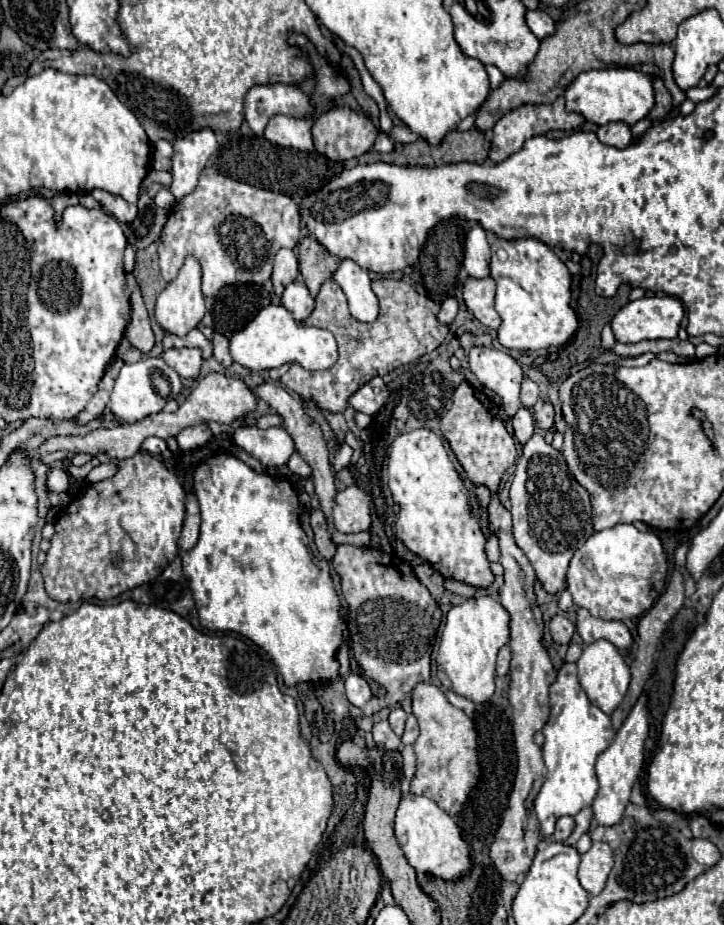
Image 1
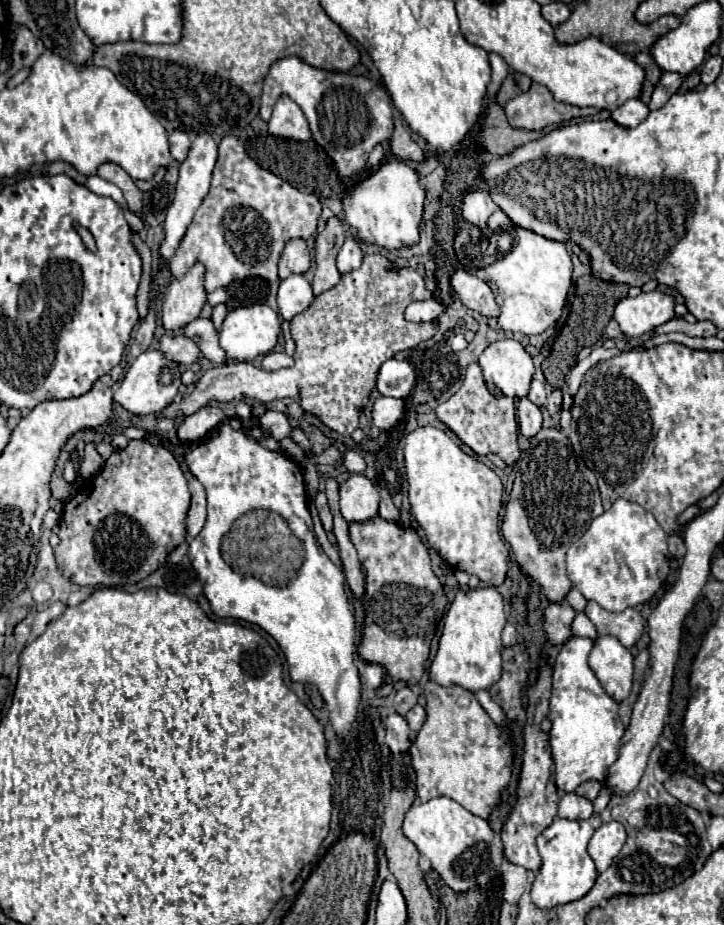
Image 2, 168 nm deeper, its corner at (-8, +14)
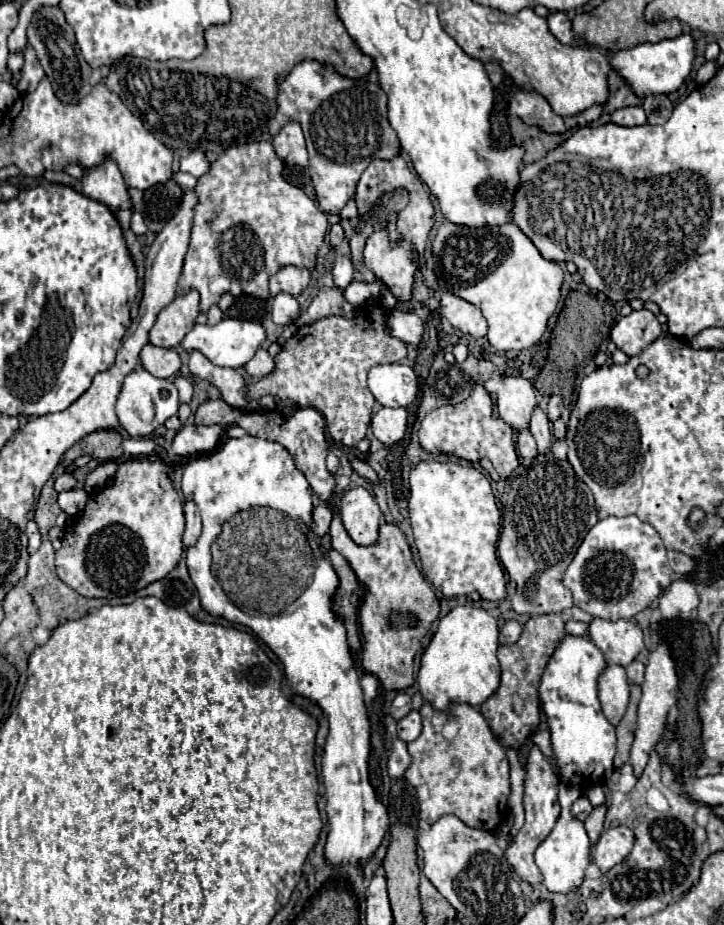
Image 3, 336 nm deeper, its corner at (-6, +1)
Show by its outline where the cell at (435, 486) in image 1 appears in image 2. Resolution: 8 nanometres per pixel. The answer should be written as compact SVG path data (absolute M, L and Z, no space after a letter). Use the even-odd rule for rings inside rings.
M424 426L408 434L404 446L410 510L428 544L454 570L478 576L488 586L500 586L508 572L508 548L500 536L502 482L484 462L464 454L440 428Z

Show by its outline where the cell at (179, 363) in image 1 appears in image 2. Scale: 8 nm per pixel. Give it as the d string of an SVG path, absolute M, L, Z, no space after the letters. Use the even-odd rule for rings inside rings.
M164 334L158 340L158 350L172 362L178 362L182 366L190 366L196 362L200 348L186 336L172 336L172 334Z

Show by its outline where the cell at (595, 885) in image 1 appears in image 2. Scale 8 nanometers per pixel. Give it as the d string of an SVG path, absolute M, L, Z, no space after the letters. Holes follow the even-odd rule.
M612 820L608 824L602 824L594 832L594 836L588 844L588 852L590 852L598 872L604 872L612 864L612 860L622 850L624 842L626 842L626 830L620 822Z

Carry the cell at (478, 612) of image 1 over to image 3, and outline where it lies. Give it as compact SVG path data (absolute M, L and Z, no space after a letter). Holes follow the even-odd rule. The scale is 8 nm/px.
M454 607L440 619L438 631L422 655L422 667L418 671L418 687L422 697L438 711L446 711L450 703L468 703L472 707L482 705L500 685L500 665L496 653L496 619L482 607Z

